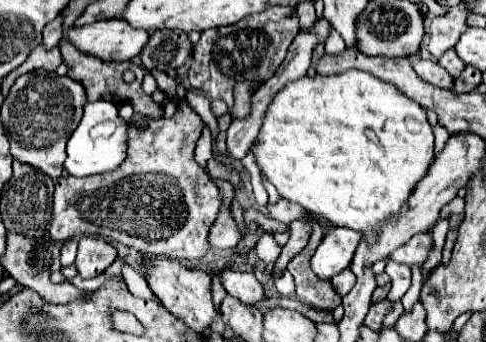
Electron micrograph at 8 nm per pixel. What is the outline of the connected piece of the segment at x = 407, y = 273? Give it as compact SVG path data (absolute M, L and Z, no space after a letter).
M387 259L384 270L391 279L391 290L386 298L391 301L399 301L411 284L411 269L408 265Z

